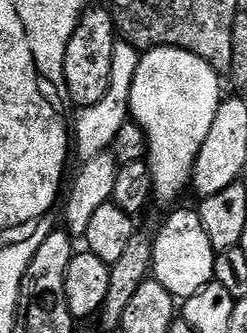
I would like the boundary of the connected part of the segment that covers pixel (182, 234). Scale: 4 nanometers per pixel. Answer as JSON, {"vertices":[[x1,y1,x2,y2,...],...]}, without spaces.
{"vertices":[[179,208,171,217,164,219,158,226,156,242,153,246,153,262,151,271,153,278,175,296,176,301,187,300,197,290,215,279,215,247,209,242,209,234,205,234,205,226,201,224,198,211]]}

